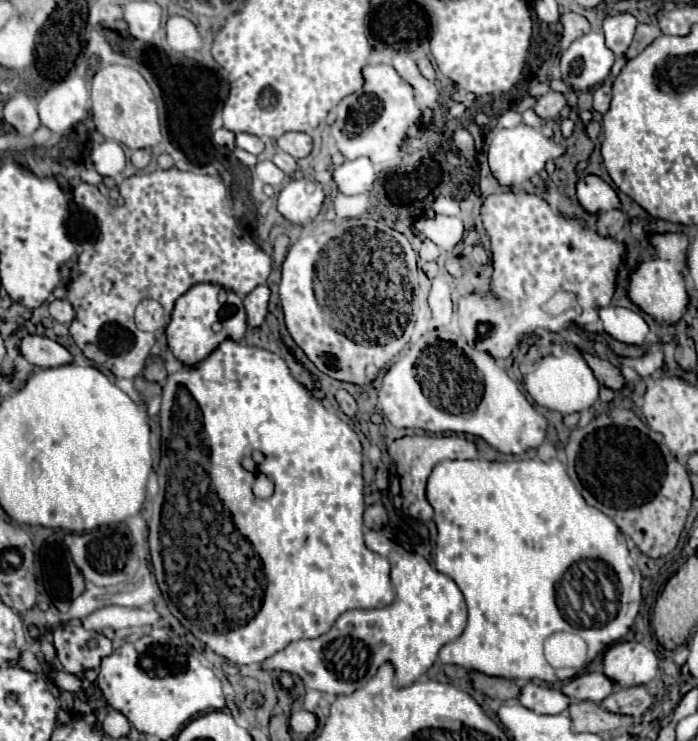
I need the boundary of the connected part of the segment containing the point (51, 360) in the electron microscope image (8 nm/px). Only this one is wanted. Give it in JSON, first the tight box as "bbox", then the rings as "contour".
{"bbox":[20,336,72,368],"contour":[[[26,336],[20,342],[20,352],[28,362],[40,368],[52,368],[52,366],[64,366],[72,364],[72,354],[60,346],[58,342],[46,338],[46,336]]]}

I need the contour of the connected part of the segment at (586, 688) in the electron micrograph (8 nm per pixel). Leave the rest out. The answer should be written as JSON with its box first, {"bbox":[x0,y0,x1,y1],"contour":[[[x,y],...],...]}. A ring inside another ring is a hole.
{"bbox":[562,672,612,702],"contour":[[[586,672],[568,684],[562,686],[562,692],[568,698],[588,700],[588,702],[602,702],[612,692],[612,682],[602,672]]]}

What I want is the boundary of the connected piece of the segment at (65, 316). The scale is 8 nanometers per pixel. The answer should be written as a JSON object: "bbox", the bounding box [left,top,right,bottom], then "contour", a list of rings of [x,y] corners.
{"bbox":[50,300,74,324],"contour":[[[52,300],[50,302],[50,314],[54,320],[62,324],[70,324],[74,320],[74,310],[68,300]]]}

